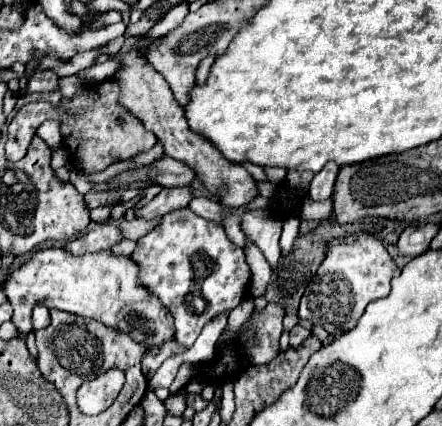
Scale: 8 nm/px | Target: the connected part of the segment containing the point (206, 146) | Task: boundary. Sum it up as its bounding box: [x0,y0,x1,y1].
[116,49,256,207]

